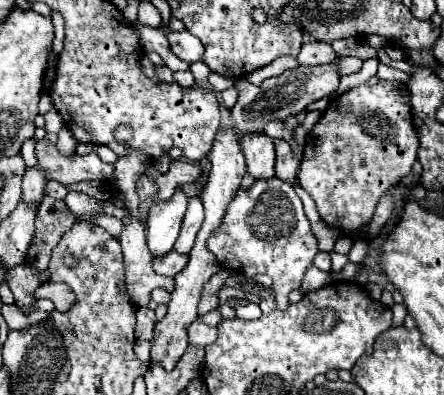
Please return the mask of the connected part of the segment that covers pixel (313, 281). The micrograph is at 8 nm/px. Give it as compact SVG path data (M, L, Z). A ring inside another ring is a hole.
M310 266L306 276L304 276L302 290L304 292L312 292L312 290L318 290L318 288L328 286L328 284L332 284L332 276L328 272L320 272L316 266Z

